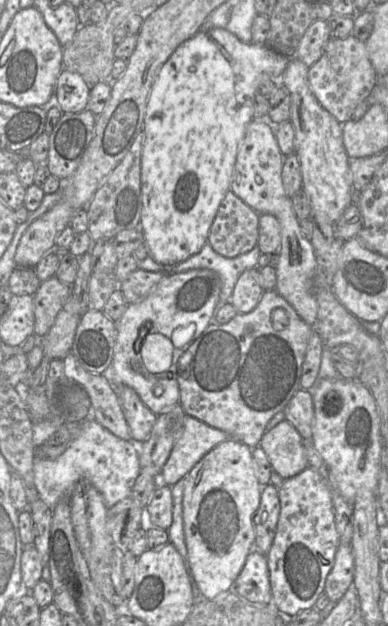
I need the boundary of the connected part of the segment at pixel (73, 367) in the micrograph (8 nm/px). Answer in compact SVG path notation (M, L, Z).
M71 352L62 361L63 376L82 386L90 399L90 418L96 420L115 436L131 440L121 403L108 376L88 372Z

